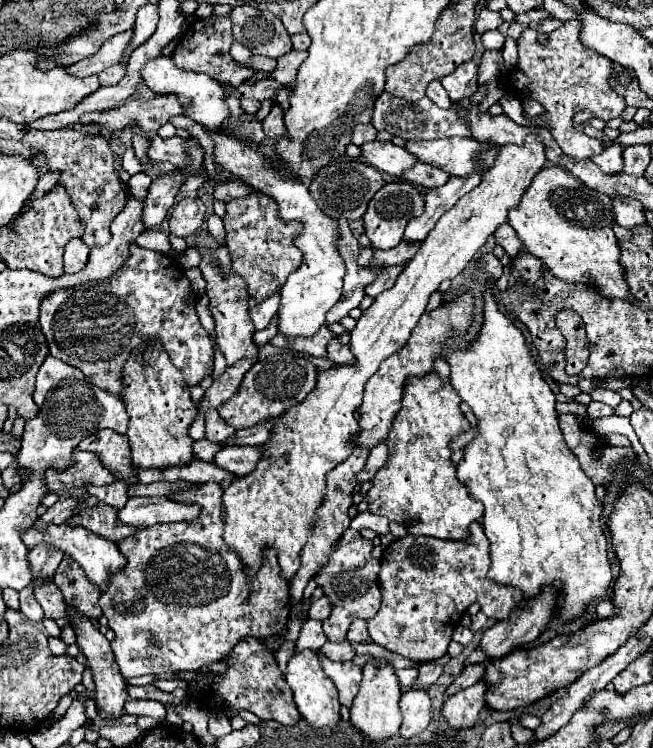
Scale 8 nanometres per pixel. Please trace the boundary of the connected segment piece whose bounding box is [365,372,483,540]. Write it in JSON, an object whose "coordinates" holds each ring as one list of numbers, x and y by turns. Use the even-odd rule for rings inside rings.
{"coordinates":[[431,372,423,378,411,378,403,392,403,406,397,412,391,432,387,436,387,446,391,446,391,456,387,464,375,474,373,488,367,492,365,500,373,514,383,514,391,522,403,524,405,530,413,536,433,536,447,540,469,540,469,524,477,522,483,516,483,506,471,500,465,494,465,486,455,478,455,464,451,460,451,440,467,432,469,420,459,410,459,396,451,384,439,382,439,376]]}

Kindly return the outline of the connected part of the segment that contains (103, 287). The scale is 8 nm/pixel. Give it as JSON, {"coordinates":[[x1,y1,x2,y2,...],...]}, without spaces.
{"coordinates":[[131,244,129,250,131,254,125,260,125,264,109,278,97,282,85,282,69,290,55,290,43,300,39,326,47,338,49,352,51,356,63,360,65,364,79,368,91,384,121,398,123,396,121,374,129,352,137,344,143,344,151,338,159,338,171,362,175,362,175,366,181,370,183,380,189,386,197,386,205,376,213,372,213,346,207,330,201,326,199,316,195,312,197,298,193,294,191,282,183,276,185,268,169,256,155,250,141,248,137,244]]}

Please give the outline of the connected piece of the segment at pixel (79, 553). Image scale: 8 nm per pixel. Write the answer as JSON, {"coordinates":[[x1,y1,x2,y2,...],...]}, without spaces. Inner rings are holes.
{"coordinates":[[51,524,43,530,31,528,31,530,23,532,23,542,29,548,35,548,37,544,51,544,51,546,61,548,67,556,75,558,81,564,81,568,85,570,89,582,95,584,101,592,107,592,107,588,111,584,111,576,127,566,127,558,121,554,121,550,115,544,107,542,105,538,99,538,97,534,93,534,93,532,89,532,87,528,81,528,81,526,67,526,67,524,55,526,55,524]]}

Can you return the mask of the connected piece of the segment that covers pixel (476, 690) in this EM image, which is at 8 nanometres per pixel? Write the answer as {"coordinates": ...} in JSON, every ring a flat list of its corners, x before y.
{"coordinates":[[477,682,475,686,469,686,467,690,457,692,443,704,441,714,445,716,451,730,459,732,459,730,467,730,477,724,479,714,485,708,483,706,485,690,487,688,483,686,483,682]]}

